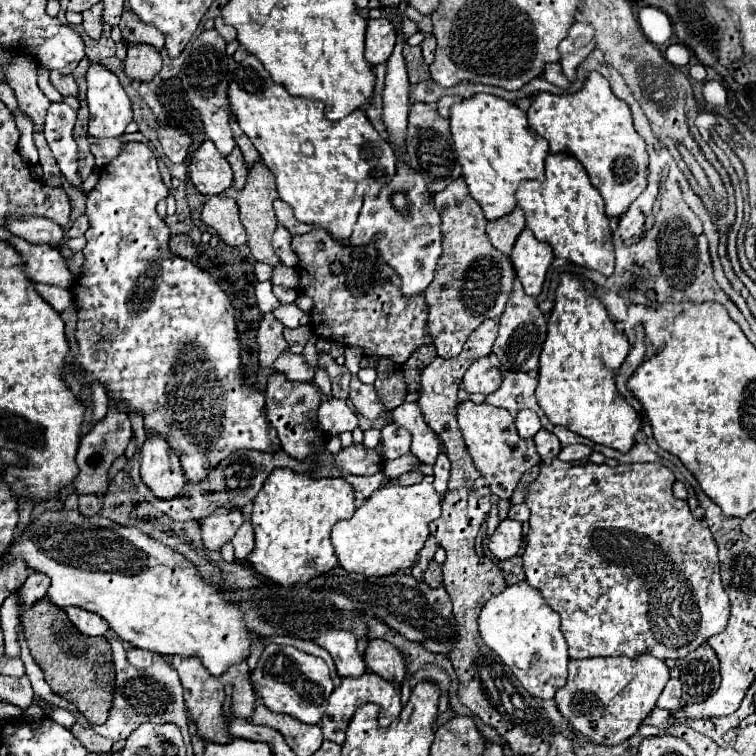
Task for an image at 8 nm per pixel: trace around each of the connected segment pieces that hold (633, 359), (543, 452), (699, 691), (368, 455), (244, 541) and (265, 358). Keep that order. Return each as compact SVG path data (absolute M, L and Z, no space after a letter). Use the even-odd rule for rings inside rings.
M637 326L635 328L635 344L633 344L633 348L631 348L631 352L629 352L629 356L627 356L627 360L623 362L623 366L621 366L621 370L619 370L619 376L617 376L617 390L627 398L627 402L631 404L631 406L635 406L637 410L641 410L641 406L639 406L639 402L637 402L637 398L627 390L627 380L631 378L631 374L639 368L639 364L643 362L643 356L645 356L645 332L643 332L643 326Z
M539 430L533 440L535 440L537 452L541 456L541 462L545 462L545 464L551 464L553 458L557 458L557 454L561 452L561 442L559 442L559 438L555 438L553 432Z
M707 644L687 654L681 660L681 684L683 684L683 700L685 704L695 704L707 700L717 692L721 676L719 676L719 660L713 648Z
M353 444L349 448L341 448L339 454L333 456L335 466L345 474L371 476L381 470L381 456L375 450L367 450L363 444ZM377 460L377 464L375 464Z
M243 522L243 526L237 530L235 538L231 540L233 548L235 548L235 558L237 560L245 560L247 554L253 550L255 546L255 534L253 534L253 526L251 522Z
M265 314L257 332L259 342L259 362L263 368L273 368L273 362L281 356L281 352L289 350L289 344L283 338L283 324L273 316Z

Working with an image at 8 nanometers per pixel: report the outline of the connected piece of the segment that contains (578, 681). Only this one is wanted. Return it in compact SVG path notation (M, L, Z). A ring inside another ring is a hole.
M643 654L637 660L625 656L571 660L569 682L555 694L555 702L573 732L581 734L589 742L615 746L637 732L641 722L655 708L667 680L669 668L663 660L657 660L651 654Z

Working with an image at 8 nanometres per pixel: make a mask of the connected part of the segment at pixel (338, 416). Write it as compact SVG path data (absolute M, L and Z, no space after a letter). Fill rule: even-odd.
M329 398L329 400L321 402L318 410L318 420L321 428L329 436L335 436L335 434L357 428L355 412L351 412L349 406L345 404L345 400L339 400L339 398Z

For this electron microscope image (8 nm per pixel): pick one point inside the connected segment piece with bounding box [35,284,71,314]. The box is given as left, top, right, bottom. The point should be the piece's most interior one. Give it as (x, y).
(59, 298)

